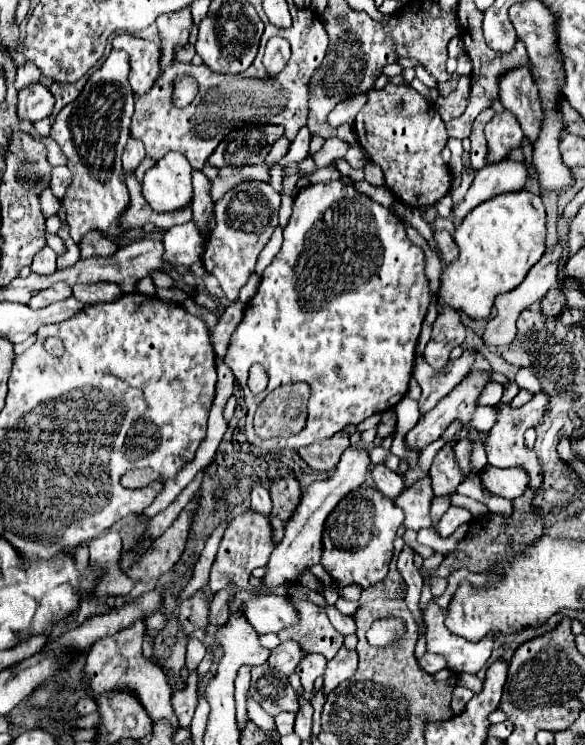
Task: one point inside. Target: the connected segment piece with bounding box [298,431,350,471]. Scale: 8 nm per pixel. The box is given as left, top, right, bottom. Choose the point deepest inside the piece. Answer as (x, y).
(323, 455)

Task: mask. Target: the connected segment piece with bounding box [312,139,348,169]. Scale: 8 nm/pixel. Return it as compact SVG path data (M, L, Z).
M326 139L324 147L316 155L312 155L312 159L314 159L316 167L322 169L322 167L330 165L334 159L344 157L346 151L348 151L348 145L344 141L340 141L340 139Z

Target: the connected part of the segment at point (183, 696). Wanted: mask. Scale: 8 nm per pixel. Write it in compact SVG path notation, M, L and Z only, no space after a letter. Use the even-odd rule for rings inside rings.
M196 675L188 677L186 689L172 695L172 707L178 717L180 727L190 727L194 709L196 709Z

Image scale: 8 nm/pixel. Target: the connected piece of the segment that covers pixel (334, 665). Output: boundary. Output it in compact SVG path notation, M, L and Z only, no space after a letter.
M342 647L334 659L326 663L326 673L324 673L324 687L336 687L342 681L350 679L358 667L358 655L356 651L348 651Z

